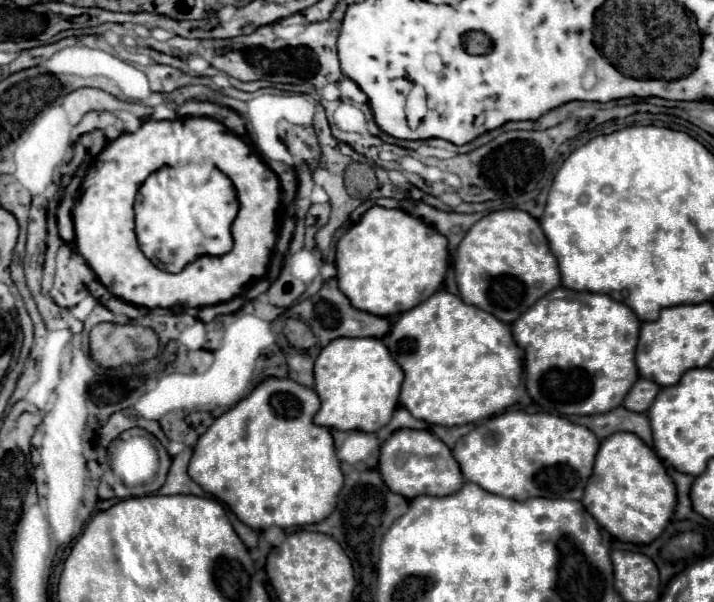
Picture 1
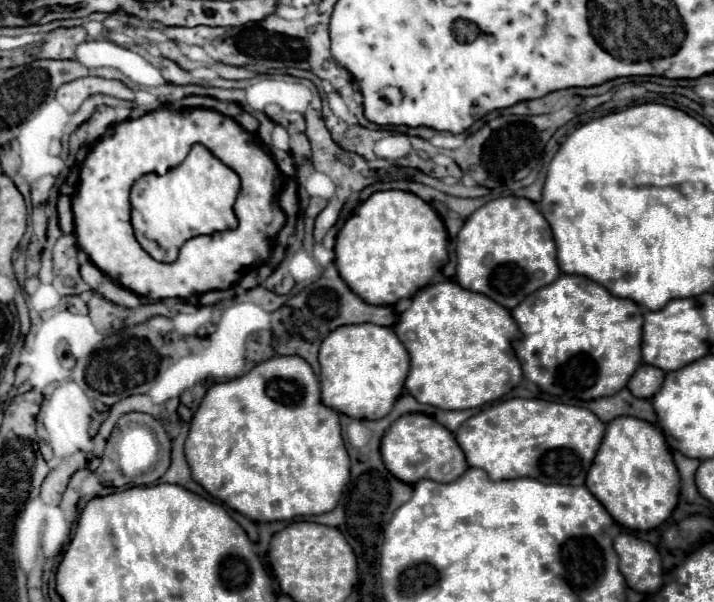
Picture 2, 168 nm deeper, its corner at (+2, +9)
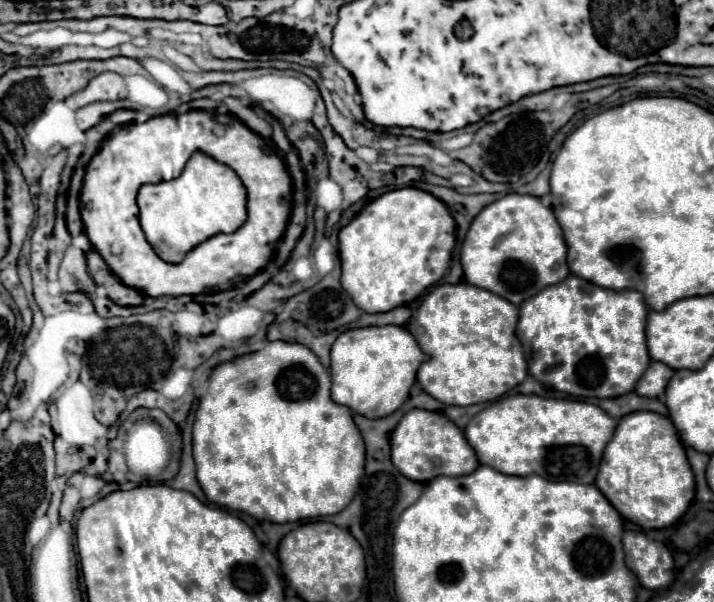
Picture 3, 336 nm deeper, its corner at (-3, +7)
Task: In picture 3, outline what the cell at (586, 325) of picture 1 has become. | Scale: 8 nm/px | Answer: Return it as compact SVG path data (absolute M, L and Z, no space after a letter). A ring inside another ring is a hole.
M568 276L564 282L546 286L534 298L520 304L516 336L528 360L528 372L548 388L566 392L578 398L616 398L634 390L640 374L650 364L646 350L646 304L636 290L608 290L578 276Z

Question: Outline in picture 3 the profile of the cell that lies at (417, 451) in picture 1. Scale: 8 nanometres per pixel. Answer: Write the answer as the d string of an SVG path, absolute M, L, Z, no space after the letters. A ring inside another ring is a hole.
M430 410L406 412L392 432L390 446L392 464L400 470L400 474L416 482L428 482L436 476L464 476L476 470L478 466L476 454L472 446L468 446L464 432L440 412Z

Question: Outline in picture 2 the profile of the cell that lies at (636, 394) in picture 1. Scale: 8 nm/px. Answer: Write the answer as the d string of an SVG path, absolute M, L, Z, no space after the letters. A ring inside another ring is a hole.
M641 364L639 370L631 376L627 388L631 390L633 396L651 398L659 390L659 386L663 384L663 376L665 376L665 372L661 368L655 368L655 366L649 366L649 364Z

